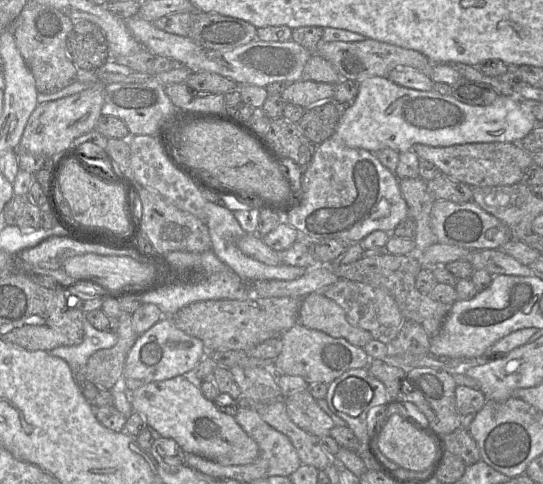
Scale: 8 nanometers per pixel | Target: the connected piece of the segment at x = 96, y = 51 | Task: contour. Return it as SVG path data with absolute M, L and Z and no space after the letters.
M70 32L66 40L66 51L77 69L96 70L109 60L108 45L106 42L99 43L92 33Z

